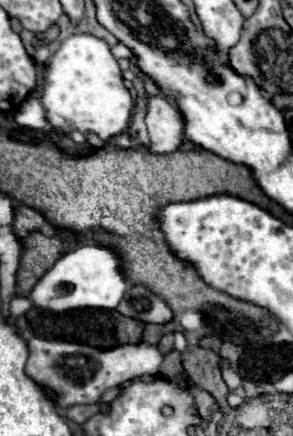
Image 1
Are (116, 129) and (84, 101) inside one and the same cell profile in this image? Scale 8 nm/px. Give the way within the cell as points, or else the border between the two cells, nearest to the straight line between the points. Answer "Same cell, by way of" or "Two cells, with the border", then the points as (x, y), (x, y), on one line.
Same cell, by way of (99, 119)

